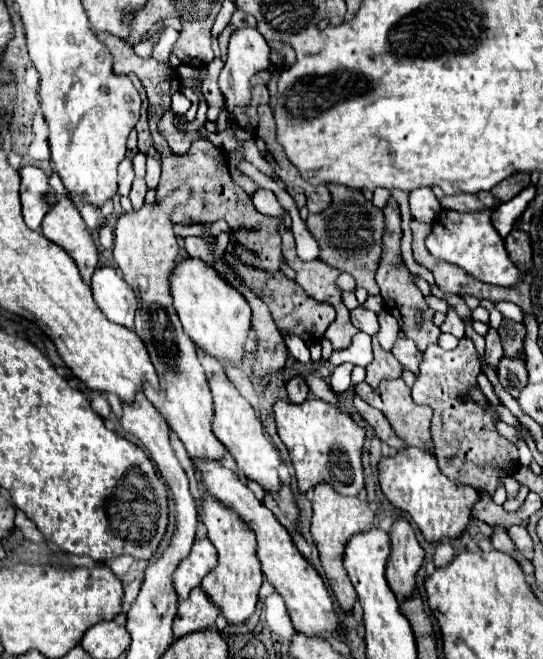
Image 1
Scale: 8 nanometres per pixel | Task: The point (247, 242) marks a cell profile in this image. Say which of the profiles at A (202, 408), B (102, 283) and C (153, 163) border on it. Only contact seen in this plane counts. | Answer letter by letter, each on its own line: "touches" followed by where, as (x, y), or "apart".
A: touches (180, 205)
B: apart
C: touches (160, 173)

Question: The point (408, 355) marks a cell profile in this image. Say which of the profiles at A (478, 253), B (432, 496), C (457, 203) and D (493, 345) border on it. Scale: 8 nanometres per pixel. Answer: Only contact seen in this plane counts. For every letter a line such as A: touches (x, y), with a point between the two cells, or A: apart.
A: apart
B: apart
C: apart
D: apart

